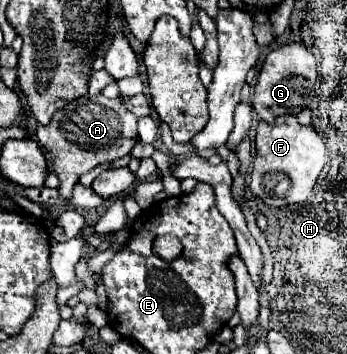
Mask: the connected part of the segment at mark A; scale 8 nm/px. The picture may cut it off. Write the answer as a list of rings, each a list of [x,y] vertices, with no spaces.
[[[102,94],[82,96],[72,100],[64,110],[58,110],[48,126],[38,126],[36,138],[46,150],[52,170],[60,176],[60,194],[70,196],[80,174],[90,172],[98,164],[110,164],[132,152],[138,142],[136,116],[128,112],[120,98],[110,100]]]

